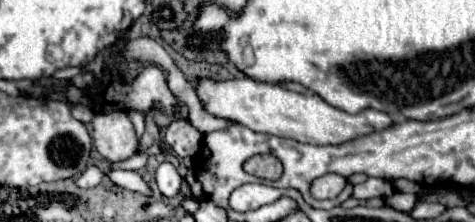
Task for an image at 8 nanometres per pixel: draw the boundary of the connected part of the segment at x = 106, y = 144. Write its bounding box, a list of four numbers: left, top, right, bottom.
[92,111,138,163]

